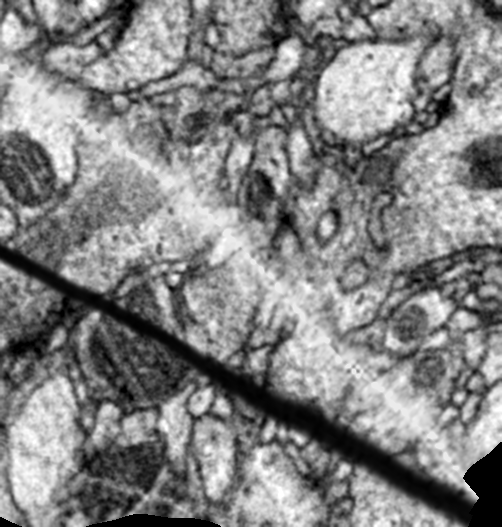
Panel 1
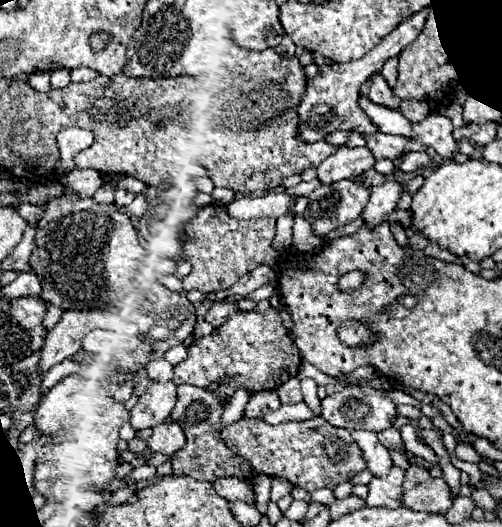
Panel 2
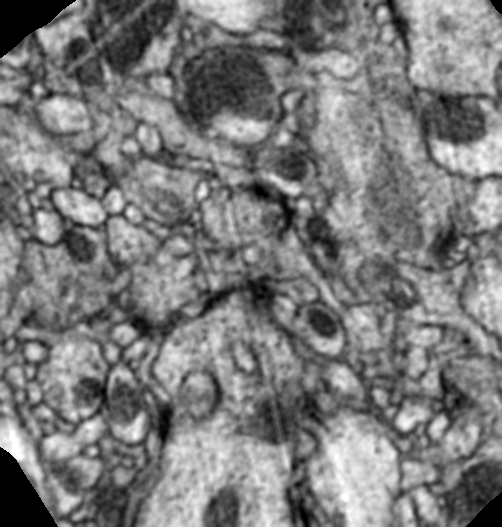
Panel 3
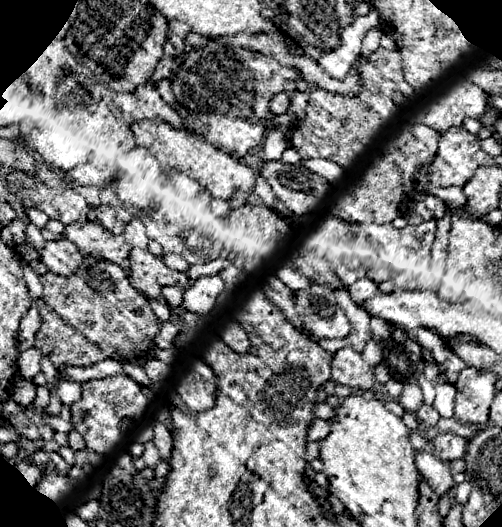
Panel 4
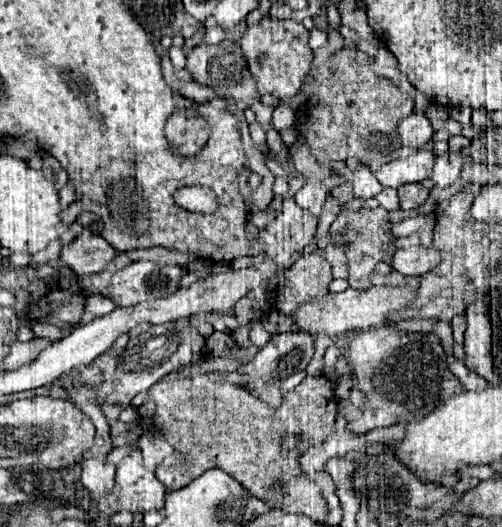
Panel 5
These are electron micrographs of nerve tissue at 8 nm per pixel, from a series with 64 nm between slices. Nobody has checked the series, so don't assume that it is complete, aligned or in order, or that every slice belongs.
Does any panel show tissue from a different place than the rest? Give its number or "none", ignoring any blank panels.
none

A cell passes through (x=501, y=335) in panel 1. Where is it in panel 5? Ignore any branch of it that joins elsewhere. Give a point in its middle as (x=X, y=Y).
(x=233, y=9)

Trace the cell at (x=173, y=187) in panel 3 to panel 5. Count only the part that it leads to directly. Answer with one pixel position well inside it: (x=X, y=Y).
(x=361, y=234)

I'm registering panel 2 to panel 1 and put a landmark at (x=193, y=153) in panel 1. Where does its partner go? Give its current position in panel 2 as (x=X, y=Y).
(x=304, y=134)

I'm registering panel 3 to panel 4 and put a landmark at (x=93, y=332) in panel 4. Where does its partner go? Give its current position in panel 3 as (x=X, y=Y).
(x=67, y=298)

